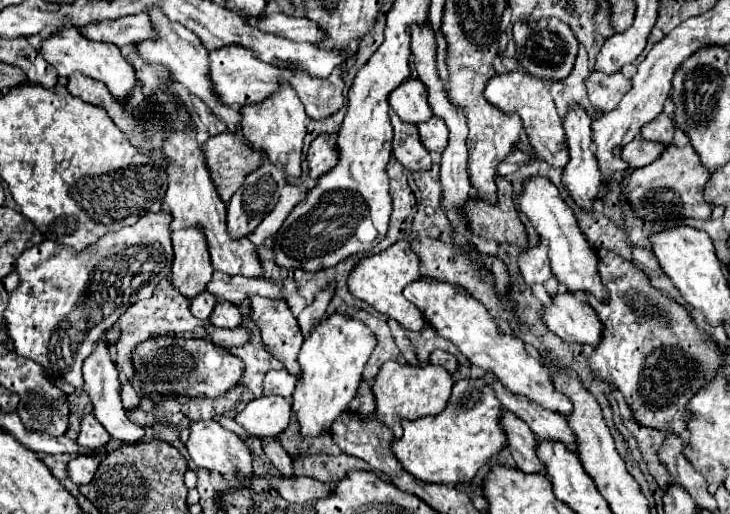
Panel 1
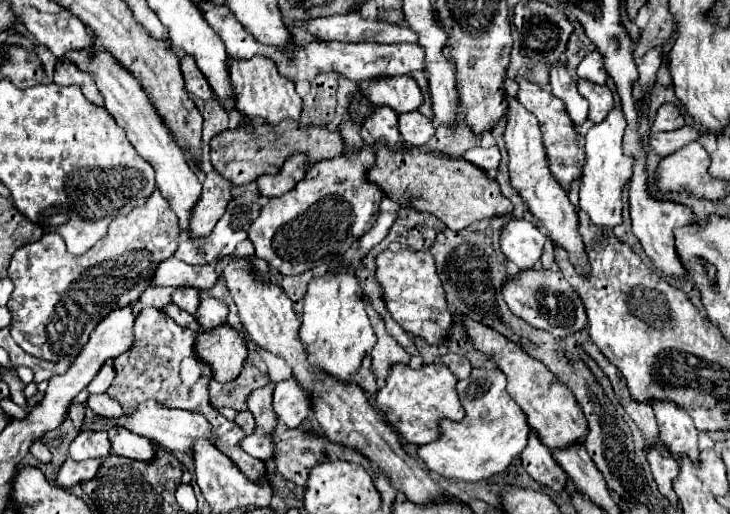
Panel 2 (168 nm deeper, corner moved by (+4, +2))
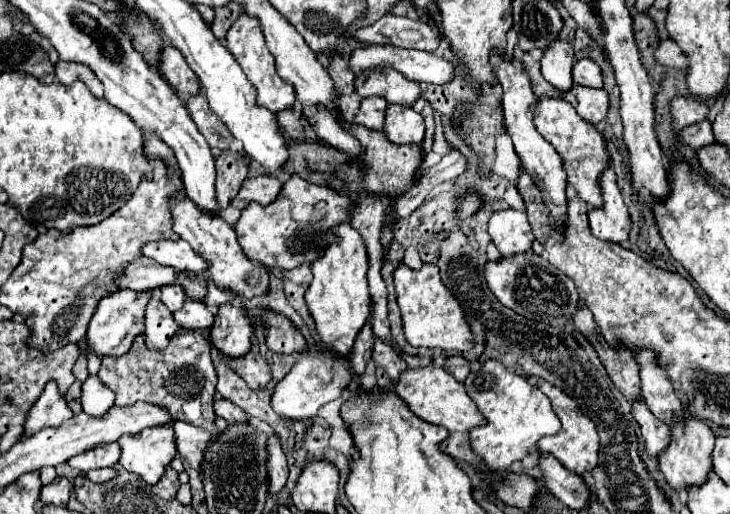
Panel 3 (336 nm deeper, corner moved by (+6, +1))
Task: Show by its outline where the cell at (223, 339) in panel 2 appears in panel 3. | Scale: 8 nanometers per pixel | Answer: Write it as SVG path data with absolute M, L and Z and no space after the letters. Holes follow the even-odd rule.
M222 305L210 329L210 345L218 353L238 359L250 351L252 323L238 305Z

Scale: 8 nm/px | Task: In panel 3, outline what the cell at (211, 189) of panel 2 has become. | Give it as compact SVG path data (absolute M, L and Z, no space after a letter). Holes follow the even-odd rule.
M224 151L216 159L216 201L220 209L226 209L238 195L242 181L248 177L248 163L244 155L236 151Z

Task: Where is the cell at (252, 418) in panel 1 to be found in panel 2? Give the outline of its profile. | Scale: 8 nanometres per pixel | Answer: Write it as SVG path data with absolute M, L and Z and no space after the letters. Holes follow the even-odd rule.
M294 376L276 384L272 406L274 406L274 412L278 414L278 418L284 424L288 424L290 428L298 428L312 410L308 390L300 388L300 384Z

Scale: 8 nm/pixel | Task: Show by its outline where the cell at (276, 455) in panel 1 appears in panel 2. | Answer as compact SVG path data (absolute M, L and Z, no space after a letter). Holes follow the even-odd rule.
M244 410L244 412L238 412L236 414L236 418L234 418L234 422L246 432L246 434L250 434L250 432L254 432L254 420L252 420L252 412L248 412L248 410Z

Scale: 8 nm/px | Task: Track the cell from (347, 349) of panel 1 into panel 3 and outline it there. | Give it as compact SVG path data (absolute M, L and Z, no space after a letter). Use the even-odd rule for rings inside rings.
M338 225L334 233L342 241L332 243L330 249L326 249L324 257L316 259L310 265L314 277L310 281L304 299L316 323L316 333L320 337L320 343L332 349L336 355L346 357L356 341L356 335L360 333L362 325L370 315L370 293L366 285L368 261L366 261L366 247L362 243L362 237L350 225Z

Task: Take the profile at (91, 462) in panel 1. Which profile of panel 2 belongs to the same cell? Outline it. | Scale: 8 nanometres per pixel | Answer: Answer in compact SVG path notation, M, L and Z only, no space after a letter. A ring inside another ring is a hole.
M66 460L54 480L56 488L72 488L74 484L80 484L92 476L96 476L98 468L100 468L100 460L84 460L84 462L74 462L74 460Z

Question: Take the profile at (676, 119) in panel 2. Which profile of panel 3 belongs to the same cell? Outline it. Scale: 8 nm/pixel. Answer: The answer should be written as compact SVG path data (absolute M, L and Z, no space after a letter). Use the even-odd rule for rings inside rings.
M674 97L670 101L670 117L672 117L672 127L674 131L680 131L688 125L704 121L708 115L708 105L692 99L692 97Z

